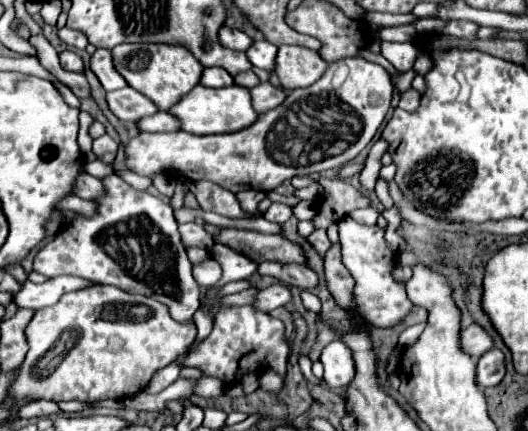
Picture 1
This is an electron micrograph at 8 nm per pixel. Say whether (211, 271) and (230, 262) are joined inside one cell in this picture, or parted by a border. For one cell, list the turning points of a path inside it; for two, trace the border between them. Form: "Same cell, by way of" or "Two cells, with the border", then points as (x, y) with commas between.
Two cells, with the border (212, 259), (215, 259), (221, 265), (222, 268), (222, 276), (220, 281), (218, 281), (217, 284), (215, 284), (214, 287), (212, 287)

